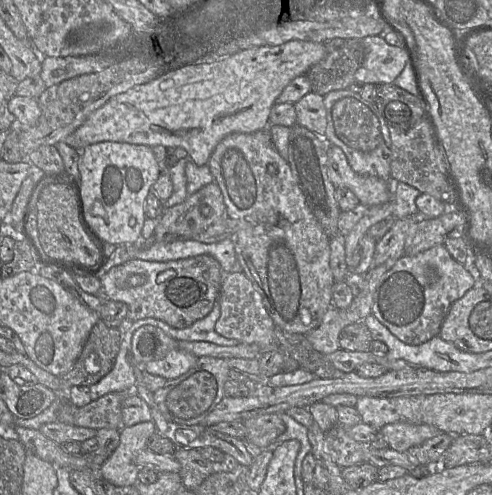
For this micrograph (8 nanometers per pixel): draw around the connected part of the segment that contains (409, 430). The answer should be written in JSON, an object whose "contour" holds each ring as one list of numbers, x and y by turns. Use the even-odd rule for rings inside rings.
{"contour":[[395,422,380,430,389,443,389,447,398,452,407,452,413,446,435,437,441,431,433,425]]}

